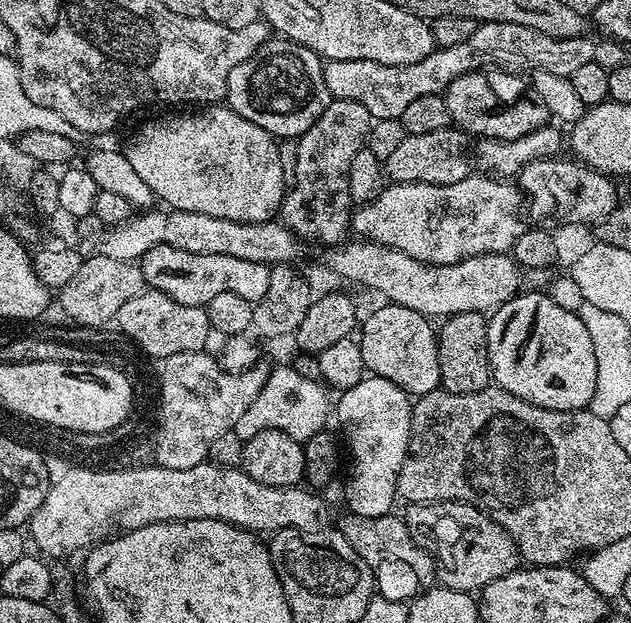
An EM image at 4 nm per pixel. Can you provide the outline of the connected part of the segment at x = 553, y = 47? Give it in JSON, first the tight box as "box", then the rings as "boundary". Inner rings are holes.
{"box":[322,21,595,121],"boundary":[[[484,21],[476,24],[473,35],[457,47],[436,48],[417,63],[408,65],[386,65],[373,63],[369,59],[345,59],[327,61],[323,66],[322,88],[331,92],[332,98],[341,101],[356,101],[369,111],[375,121],[399,119],[409,103],[423,95],[442,94],[457,79],[466,73],[474,74],[475,69],[498,67],[506,71],[553,71],[553,75],[571,77],[585,63],[593,61],[595,41],[590,36],[573,39],[557,39],[541,35],[518,23],[493,23]]]}

